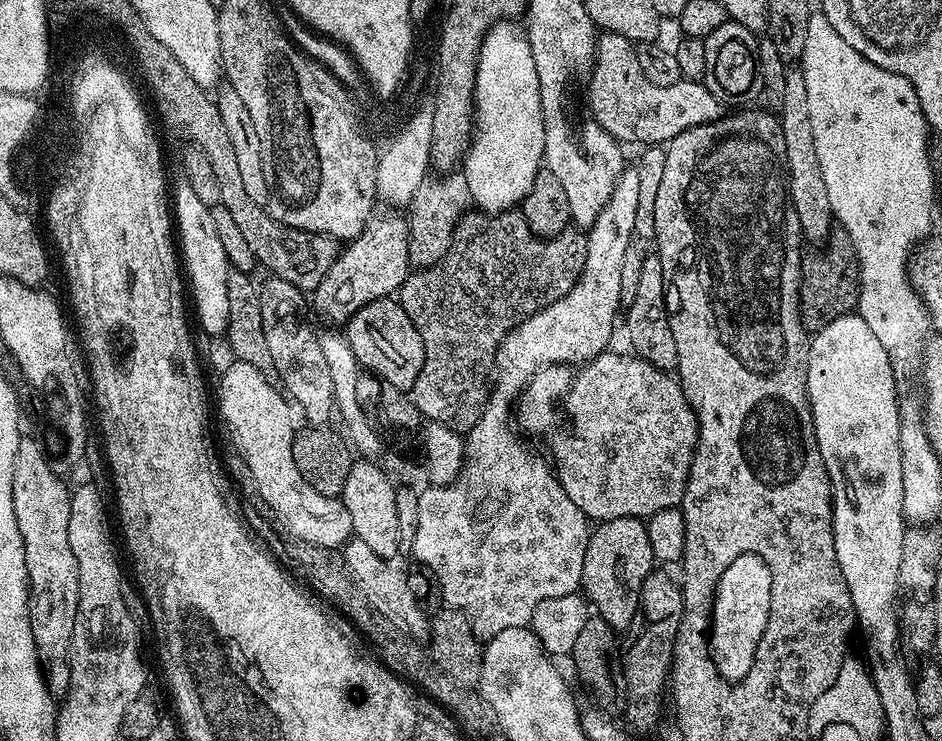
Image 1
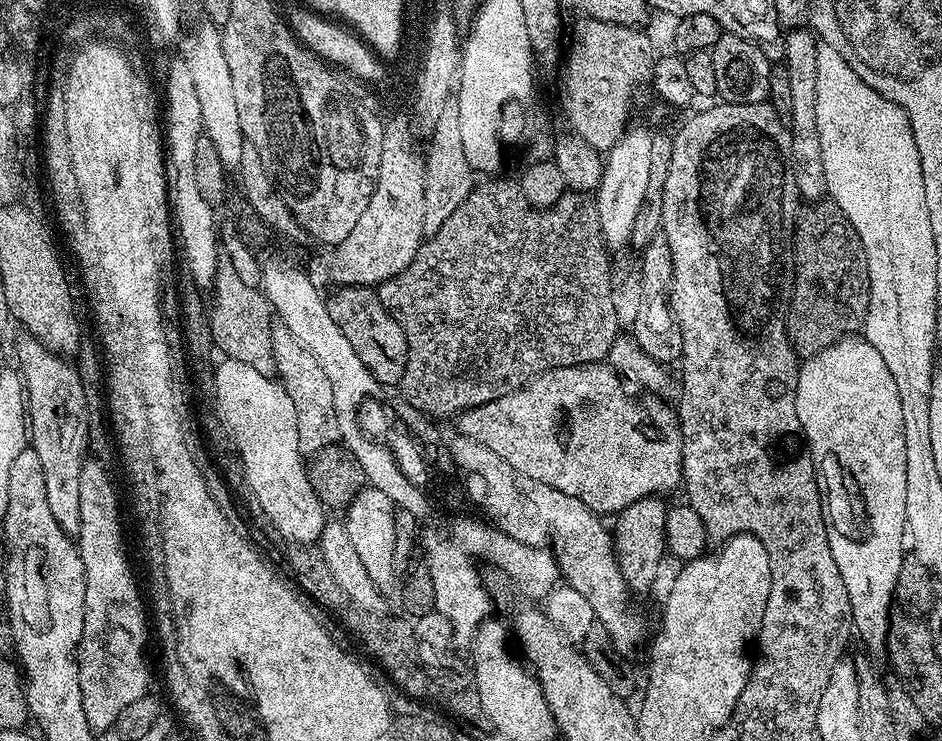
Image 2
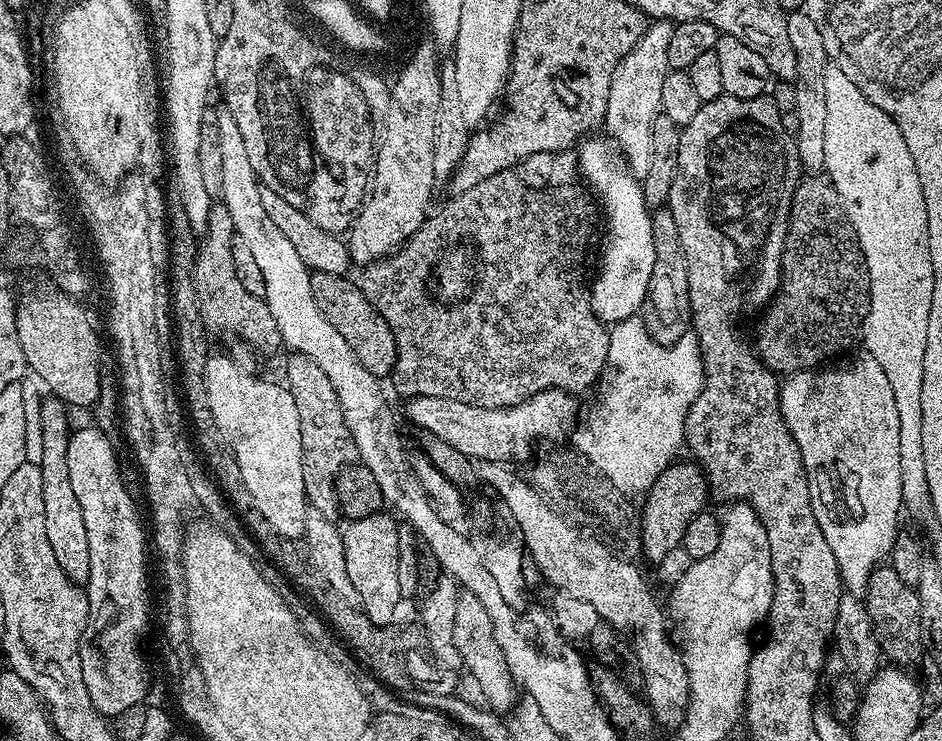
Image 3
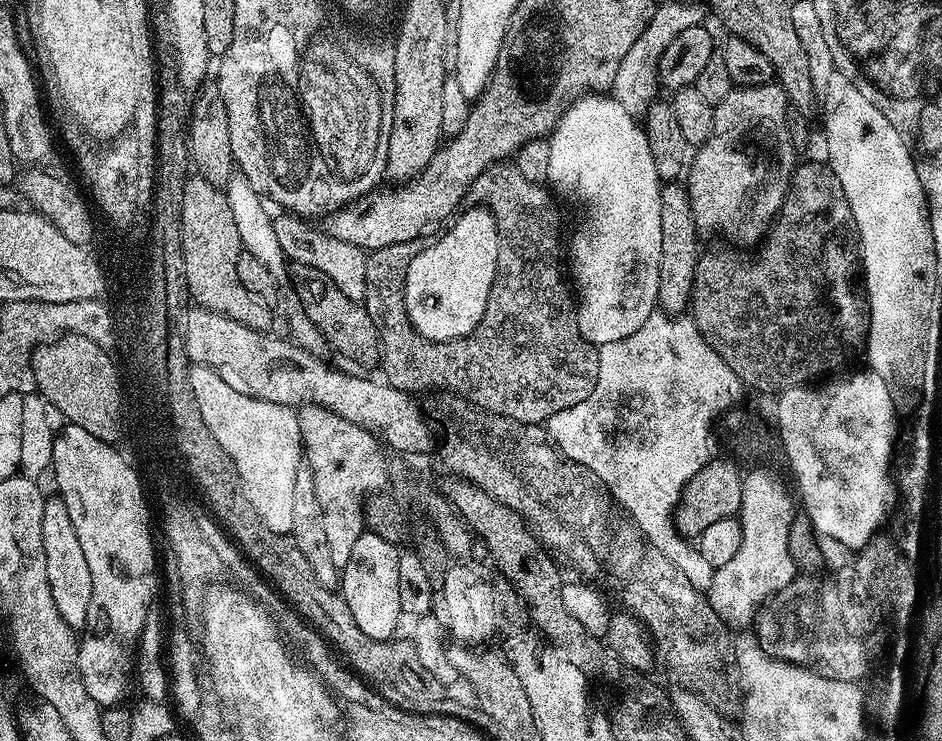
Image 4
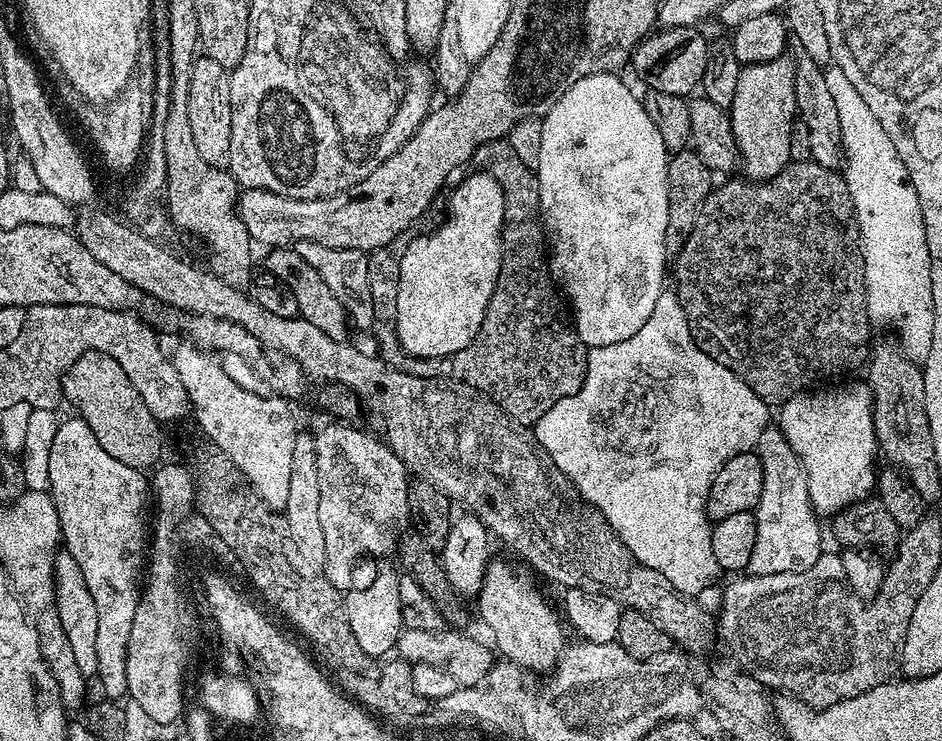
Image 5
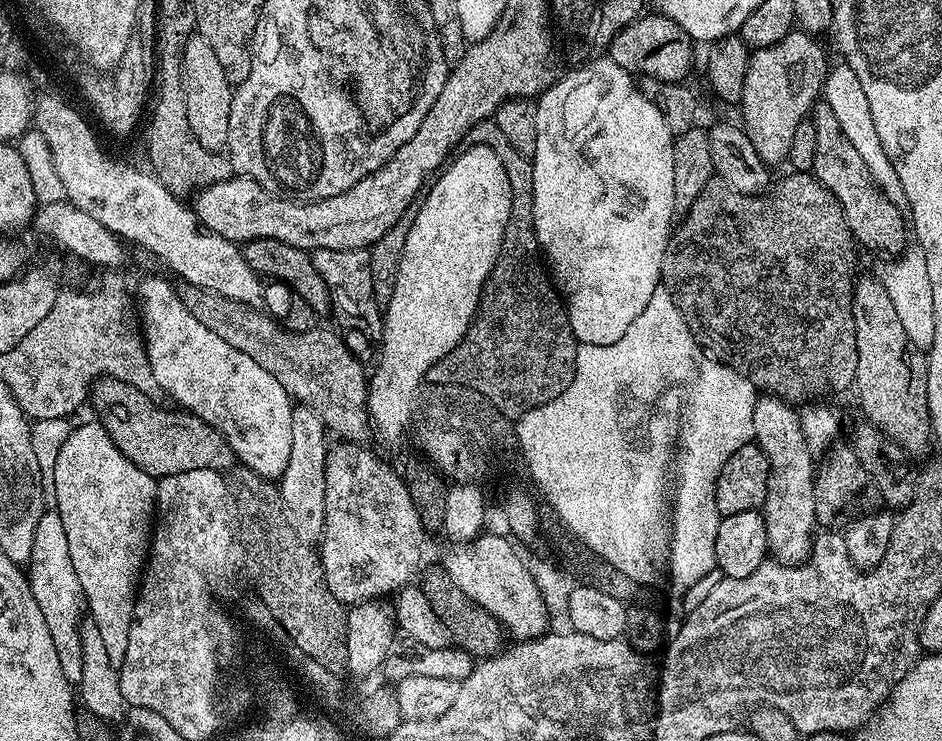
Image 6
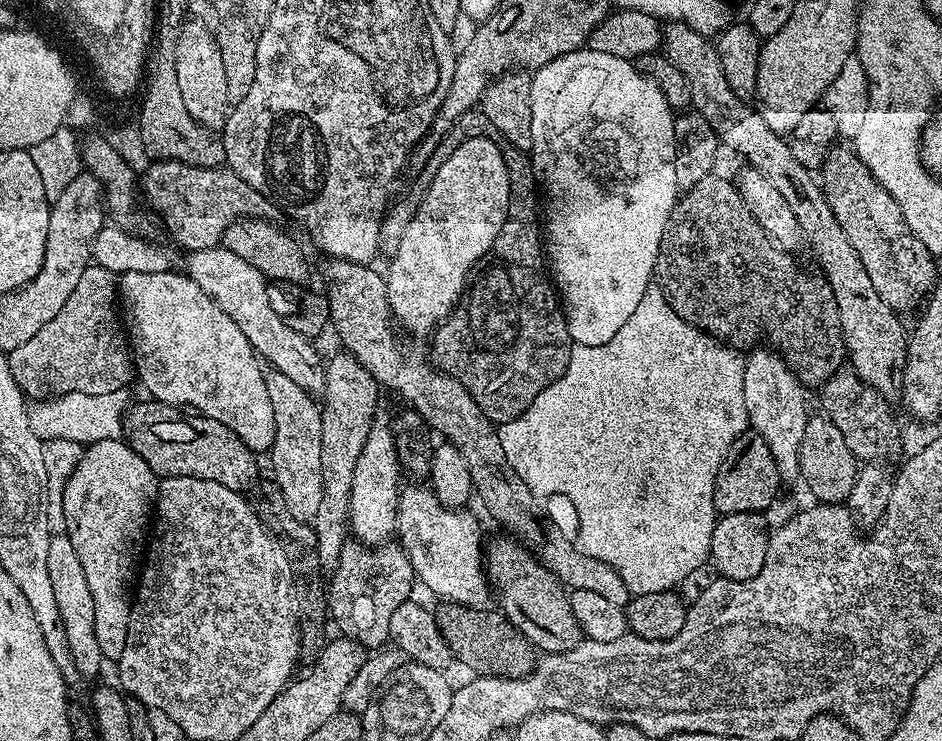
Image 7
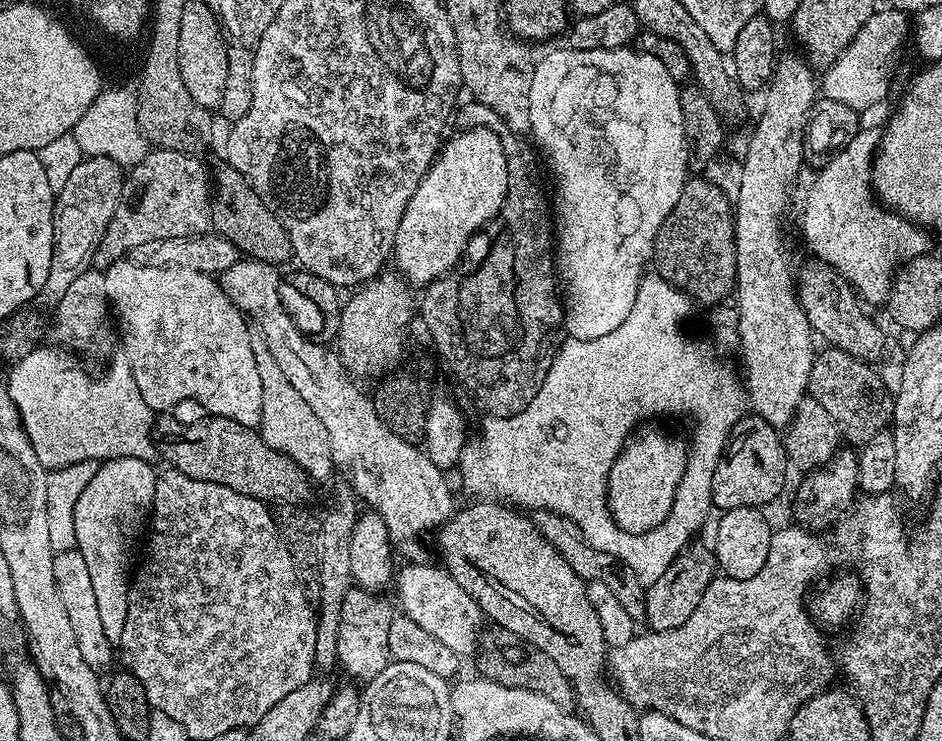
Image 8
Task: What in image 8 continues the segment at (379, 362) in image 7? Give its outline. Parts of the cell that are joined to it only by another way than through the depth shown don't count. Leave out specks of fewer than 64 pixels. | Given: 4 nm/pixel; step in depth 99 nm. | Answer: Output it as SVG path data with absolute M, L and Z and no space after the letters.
M537 511L534 519L538 530L546 538L546 542L550 542L550 546L554 546L554 550L558 550L558 554L562 554L562 558L566 558L566 562L570 562L570 570L574 570L574 574L578 574L578 578L582 578L586 582L589 580L602 582L618 598L618 602L622 602L626 614L630 614L632 620L637 622L644 620L646 585L638 578L638 574L634 574L631 566L616 556L615 551L608 549L607 552L604 548L595 548L594 545L580 540L579 534L568 525L571 523L555 512Z

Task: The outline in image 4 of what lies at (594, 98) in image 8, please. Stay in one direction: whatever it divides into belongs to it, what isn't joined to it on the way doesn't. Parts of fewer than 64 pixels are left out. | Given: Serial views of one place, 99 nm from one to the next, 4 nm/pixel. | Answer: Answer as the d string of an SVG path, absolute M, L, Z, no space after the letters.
M585 94L565 108L560 119L556 121L556 127L547 137L547 142L550 146L550 170L547 183L550 185L551 191L557 197L565 196L566 199L573 200L584 211L580 216L580 236L573 238L572 253L570 253L570 259L573 262L570 280L575 287L578 330L582 334L582 338L586 338L586 342L597 346L618 342L622 338L630 338L630 334L634 334L634 330L638 330L642 326L642 322L646 322L646 318L650 318L650 314L657 311L658 308L656 302L658 298L658 262L662 258L662 202L660 201L662 181L654 166L654 156L650 154L648 136L644 132L641 121L629 114L626 106L619 104L615 96Z

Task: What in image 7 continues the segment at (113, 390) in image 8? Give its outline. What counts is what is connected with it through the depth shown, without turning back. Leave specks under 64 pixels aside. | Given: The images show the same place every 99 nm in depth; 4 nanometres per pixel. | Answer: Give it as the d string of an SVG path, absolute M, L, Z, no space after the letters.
M124 390L110 394L71 392L65 396L40 398L29 407L30 426L34 426L34 434L38 434L45 442L66 438L70 442L87 446L103 440L119 440L124 436L124 418L130 404L128 394Z

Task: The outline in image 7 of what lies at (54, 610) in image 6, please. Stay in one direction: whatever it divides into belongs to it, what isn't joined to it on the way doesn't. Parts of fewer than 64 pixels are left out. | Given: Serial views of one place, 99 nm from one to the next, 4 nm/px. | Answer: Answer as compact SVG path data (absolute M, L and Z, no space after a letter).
M67 534L53 535L46 563L50 566L50 583L54 586L62 630L66 630L66 646L70 650L70 658L81 677L88 678L102 665L98 638L94 635L94 598L90 595L90 585L86 583L86 574L82 571L82 561L74 550L74 542L70 542Z

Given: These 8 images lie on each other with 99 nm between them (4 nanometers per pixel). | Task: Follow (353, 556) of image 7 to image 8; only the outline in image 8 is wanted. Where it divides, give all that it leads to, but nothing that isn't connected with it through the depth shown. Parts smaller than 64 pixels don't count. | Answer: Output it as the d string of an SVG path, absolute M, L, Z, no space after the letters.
M353 586L346 594L346 602L342 602L342 622L338 622L338 650L336 651L336 663L348 676L353 676L353 681L367 682L372 680L390 663L390 642L386 638L390 635L390 622L394 615L394 609L384 601L383 595L374 592L365 592L363 588Z

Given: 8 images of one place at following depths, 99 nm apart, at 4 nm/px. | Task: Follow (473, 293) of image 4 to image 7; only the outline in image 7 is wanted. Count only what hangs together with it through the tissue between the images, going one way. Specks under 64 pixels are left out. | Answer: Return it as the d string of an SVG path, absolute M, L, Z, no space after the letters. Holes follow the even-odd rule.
M485 136L482 138L470 138L469 140L461 140L460 145L451 149L445 155L442 166L438 166L438 174L434 174L434 182L430 182L430 186L424 189L424 197L422 198L422 206L418 206L418 210L414 214L414 222L410 222L410 226L406 226L406 234L402 234L400 246L395 255L390 258L392 264L386 271L386 279L388 282L388 301L390 302L390 310L392 311L393 321L401 329L405 328L412 336L428 336L452 311L456 308L456 303L461 303L462 297L466 292L466 285L469 283L470 277L473 275L472 267L476 263L479 265L491 253L494 242L498 238L498 234L504 228L504 222L508 219L508 203L510 202L510 178L506 174L506 162L502 162L502 150L499 143L495 140L488 140ZM381 422L373 423L370 434L366 438L366 446L362 446L362 454L358 454L358 462L354 470L354 482L350 493L350 530L357 541L369 546L387 544L397 531L396 510L400 506L400 489L402 487L402 469L396 453L396 438L391 427Z

